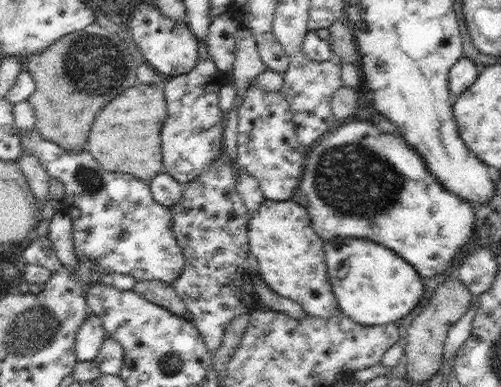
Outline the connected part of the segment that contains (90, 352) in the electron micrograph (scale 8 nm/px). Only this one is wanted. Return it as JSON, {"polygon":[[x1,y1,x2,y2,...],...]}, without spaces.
{"polygon":[[89,311,89,316,86,316,85,321,76,333,76,359,81,361,94,360,106,336,106,331,103,327,103,318,95,314,95,312]]}

